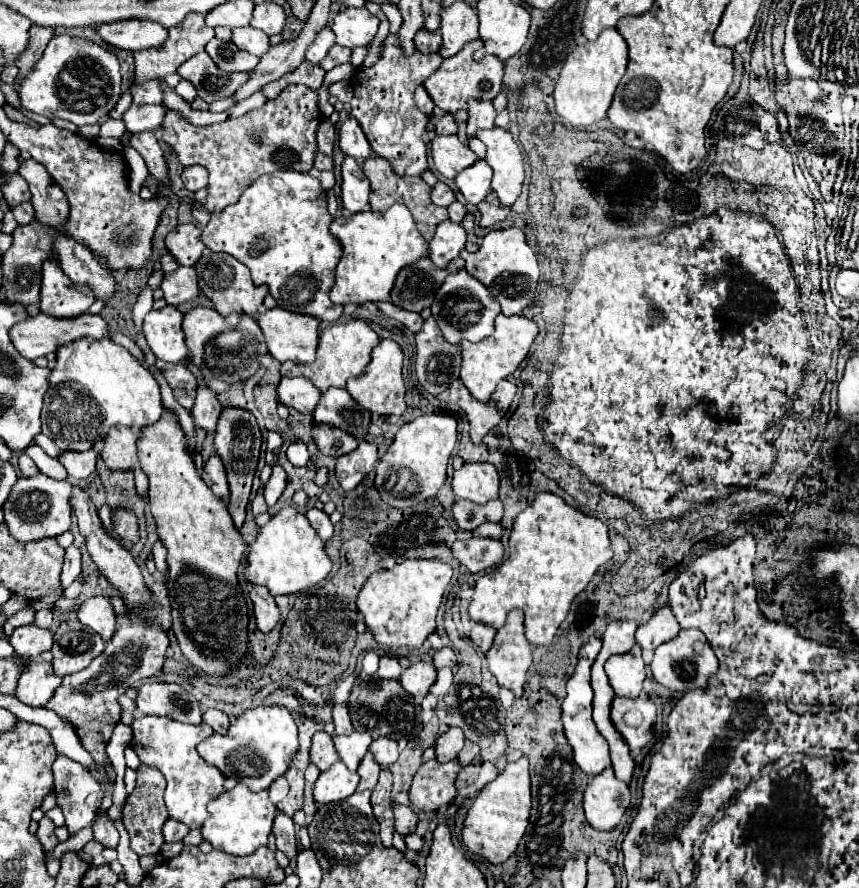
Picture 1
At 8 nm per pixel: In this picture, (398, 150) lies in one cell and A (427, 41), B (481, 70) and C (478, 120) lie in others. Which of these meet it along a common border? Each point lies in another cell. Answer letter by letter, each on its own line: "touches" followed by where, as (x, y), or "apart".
A: touches (425, 53)
B: touches (433, 72)
C: apart

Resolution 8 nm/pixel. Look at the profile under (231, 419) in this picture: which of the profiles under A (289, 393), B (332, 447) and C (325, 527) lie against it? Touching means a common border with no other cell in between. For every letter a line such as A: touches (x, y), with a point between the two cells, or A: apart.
A: apart
B: apart
C: apart

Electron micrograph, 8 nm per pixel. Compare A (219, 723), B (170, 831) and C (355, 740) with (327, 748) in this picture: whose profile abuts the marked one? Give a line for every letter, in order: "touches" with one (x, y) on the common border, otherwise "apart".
A: apart
B: apart
C: touches (335, 748)

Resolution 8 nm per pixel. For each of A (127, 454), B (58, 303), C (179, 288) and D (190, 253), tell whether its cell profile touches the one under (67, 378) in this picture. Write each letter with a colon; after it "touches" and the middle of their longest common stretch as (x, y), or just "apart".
A: touches (120, 425)
B: apart
C: apart
D: apart

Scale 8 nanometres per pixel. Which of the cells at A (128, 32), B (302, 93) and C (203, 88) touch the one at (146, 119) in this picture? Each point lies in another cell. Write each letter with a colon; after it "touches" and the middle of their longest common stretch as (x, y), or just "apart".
A: apart
B: touches (164, 118)
C: apart

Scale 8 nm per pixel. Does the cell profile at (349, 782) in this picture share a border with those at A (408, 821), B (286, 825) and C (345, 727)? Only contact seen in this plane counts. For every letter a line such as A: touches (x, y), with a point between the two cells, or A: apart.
A: apart
B: apart
C: apart

